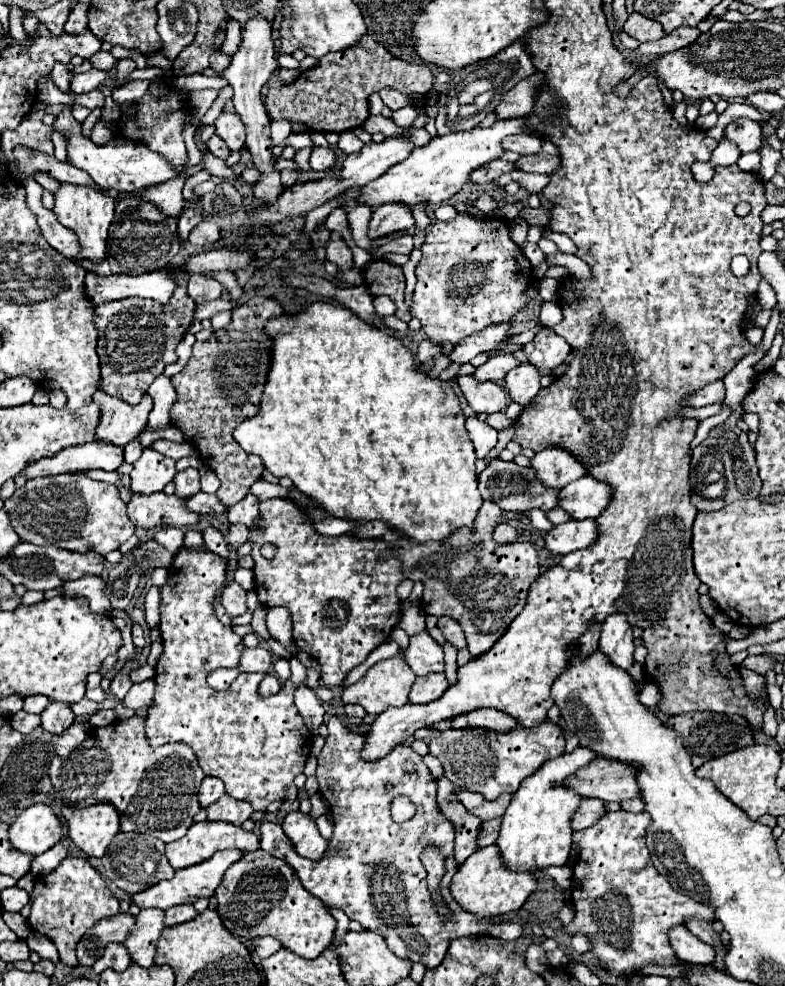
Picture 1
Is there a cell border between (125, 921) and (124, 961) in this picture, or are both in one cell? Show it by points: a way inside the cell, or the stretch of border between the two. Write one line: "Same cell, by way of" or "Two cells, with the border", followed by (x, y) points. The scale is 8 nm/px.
Two cells, with the border (92, 967), (100, 958), (102, 958), (102, 956), (104, 955), (104, 950), (106, 949), (106, 946), (109, 945), (109, 943), (124, 943)

